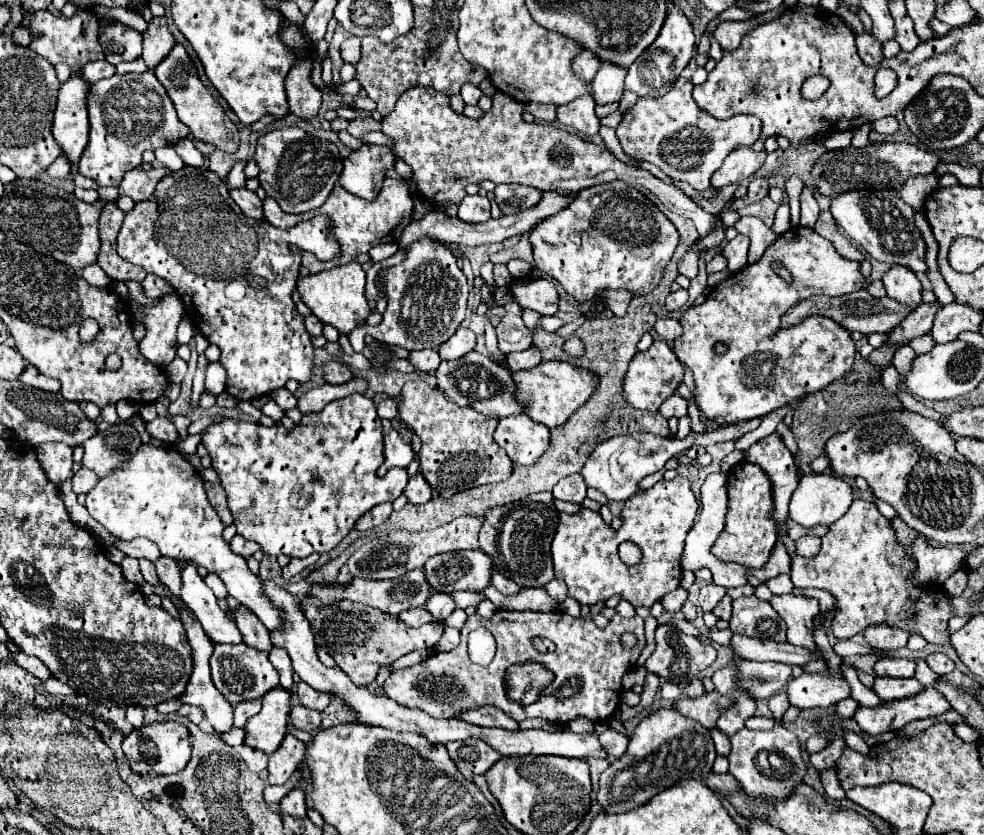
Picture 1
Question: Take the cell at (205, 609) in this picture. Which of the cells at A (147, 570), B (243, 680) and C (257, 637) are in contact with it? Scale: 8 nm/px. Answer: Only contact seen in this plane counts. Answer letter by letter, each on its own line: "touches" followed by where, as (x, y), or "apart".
A: apart
B: touches (228, 643)
C: touches (239, 630)

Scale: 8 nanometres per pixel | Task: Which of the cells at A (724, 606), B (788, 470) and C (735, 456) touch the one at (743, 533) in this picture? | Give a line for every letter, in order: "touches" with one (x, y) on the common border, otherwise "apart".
A: apart
B: touches (772, 494)
C: touches (734, 464)

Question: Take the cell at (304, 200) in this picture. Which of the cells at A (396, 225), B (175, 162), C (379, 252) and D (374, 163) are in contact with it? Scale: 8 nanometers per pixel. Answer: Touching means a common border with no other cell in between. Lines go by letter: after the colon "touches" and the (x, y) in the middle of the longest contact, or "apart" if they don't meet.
A: touches (322, 204)
B: apart
C: apart
D: touches (340, 172)

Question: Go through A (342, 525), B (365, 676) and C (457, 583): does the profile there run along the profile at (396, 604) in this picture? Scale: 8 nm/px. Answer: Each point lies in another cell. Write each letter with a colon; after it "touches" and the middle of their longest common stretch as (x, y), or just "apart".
A: apart
B: touches (354, 601)
C: touches (427, 580)

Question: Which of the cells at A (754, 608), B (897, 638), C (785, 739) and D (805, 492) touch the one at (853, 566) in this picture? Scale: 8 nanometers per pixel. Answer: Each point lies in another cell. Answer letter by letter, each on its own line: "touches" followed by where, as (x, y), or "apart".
A: apart
B: touches (891, 624)
C: apart
D: touches (842, 514)

